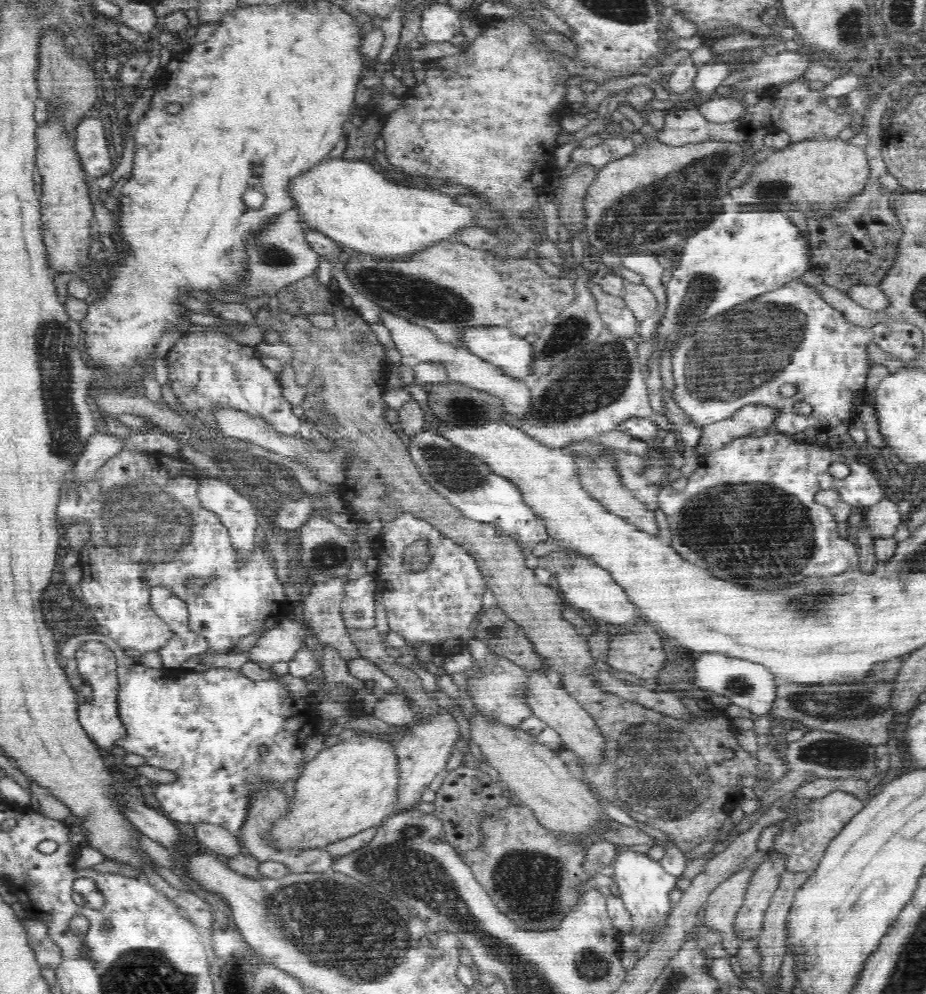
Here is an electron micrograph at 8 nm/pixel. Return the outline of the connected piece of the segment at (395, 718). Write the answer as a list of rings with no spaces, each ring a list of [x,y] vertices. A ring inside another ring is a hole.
[[[387,693],[383,699],[376,699],[371,706],[371,714],[390,725],[413,725],[418,719],[418,712],[404,695]]]

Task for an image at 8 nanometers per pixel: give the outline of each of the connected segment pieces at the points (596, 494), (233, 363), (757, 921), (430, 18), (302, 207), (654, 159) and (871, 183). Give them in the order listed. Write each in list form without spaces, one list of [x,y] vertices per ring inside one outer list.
[[[608,445],[607,451],[602,451],[595,457],[586,457],[586,455],[580,455],[580,453],[572,451],[571,458],[573,458],[576,475],[578,475],[579,483],[582,484],[584,491],[592,499],[602,504],[606,511],[625,519],[637,530],[653,533],[654,536],[661,534],[655,520],[655,512],[651,512],[641,501],[638,501],[635,494],[626,487],[625,482],[622,482],[621,474],[616,467],[618,459],[616,459],[614,449]]]
[[[219,331],[190,333],[170,348],[165,357],[169,368],[168,386],[180,404],[179,410],[186,412],[214,412],[214,408],[233,408],[247,412],[266,421],[278,433],[298,435],[302,420],[294,415],[293,405],[282,396],[278,374],[262,364],[263,354],[258,347],[242,345],[224,337]]]
[[[774,852],[753,872],[741,909],[734,921],[735,936],[741,942],[759,940],[763,929],[764,912],[779,886],[780,874],[785,870],[785,854]]]
[[[448,4],[426,6],[422,14],[421,33],[427,42],[440,43],[456,40],[462,31],[462,20]]]
[[[327,157],[320,160],[318,164],[304,169],[287,182],[287,194],[290,194],[295,210],[303,214],[303,222],[307,229],[320,231],[345,249],[372,253],[388,261],[414,253],[418,249],[435,244],[436,241],[453,239],[458,242],[454,237],[456,232],[478,226],[476,212],[468,206],[462,206],[448,194],[394,184],[386,180],[376,166],[364,160],[344,157]]]
[[[648,133],[646,142],[638,146],[632,154],[609,162],[598,170],[596,178],[585,190],[584,226],[590,246],[623,257],[640,252],[656,255],[658,240],[670,240],[670,245],[681,244],[687,237],[694,236],[694,232],[698,232],[698,229],[706,228],[718,213],[732,204],[730,176],[742,164],[742,158],[751,147],[738,145],[738,142],[714,140],[674,147],[662,144]]]
[[[870,178],[858,196],[849,200],[846,207],[834,212],[829,218],[818,219],[806,216],[811,246],[810,273],[816,274],[826,285],[837,288],[847,294],[847,290],[856,284],[879,285],[888,269],[897,257],[897,244],[903,233],[902,225],[893,211],[889,198],[882,192],[878,180]]]

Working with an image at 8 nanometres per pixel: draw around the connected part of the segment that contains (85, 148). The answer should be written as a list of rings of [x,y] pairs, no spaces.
[[[91,113],[76,127],[75,149],[84,172],[94,180],[106,176],[112,170],[112,162],[101,114]]]

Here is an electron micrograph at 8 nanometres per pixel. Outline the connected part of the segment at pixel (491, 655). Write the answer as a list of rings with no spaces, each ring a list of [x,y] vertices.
[[[473,638],[466,647],[471,654],[471,665],[462,672],[452,675],[458,689],[468,692],[472,702],[492,721],[516,726],[522,720],[530,718],[533,712],[526,699],[526,688],[530,682],[528,671],[511,660],[496,655],[486,643],[476,638]]]

